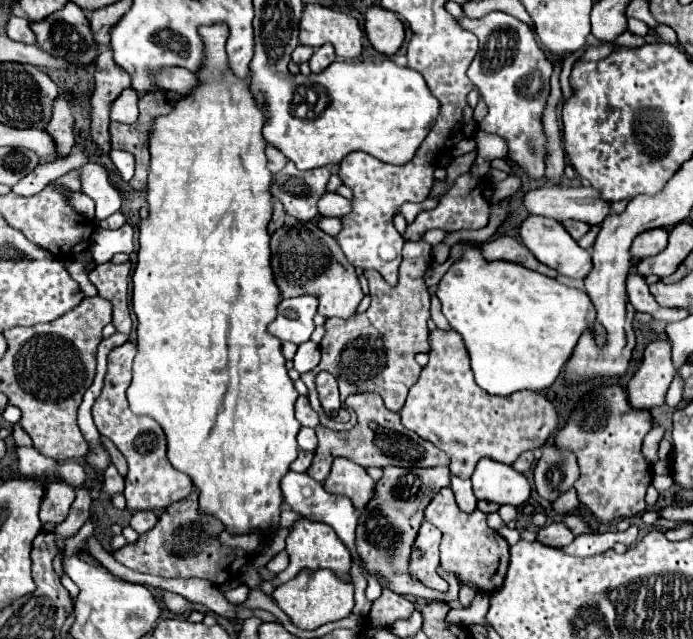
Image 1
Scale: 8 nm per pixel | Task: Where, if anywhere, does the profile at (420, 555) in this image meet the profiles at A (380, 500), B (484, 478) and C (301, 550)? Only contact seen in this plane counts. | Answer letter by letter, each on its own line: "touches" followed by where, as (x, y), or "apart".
A: touches (418, 580)
B: apart
C: apart

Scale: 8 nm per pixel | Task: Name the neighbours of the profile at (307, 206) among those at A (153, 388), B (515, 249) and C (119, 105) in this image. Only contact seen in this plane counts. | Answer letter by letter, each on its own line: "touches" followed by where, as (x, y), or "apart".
A: touches (270, 185)
B: apart
C: apart

